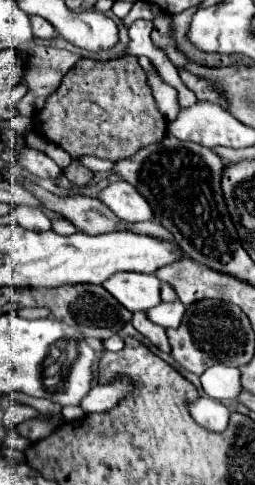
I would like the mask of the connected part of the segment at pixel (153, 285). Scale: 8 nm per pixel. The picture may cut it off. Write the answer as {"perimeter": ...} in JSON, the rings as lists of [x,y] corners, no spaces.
{"perimeter":[[[116,273],[102,285],[108,293],[112,293],[132,313],[146,311],[160,303],[162,281],[158,281],[156,275]]]}

